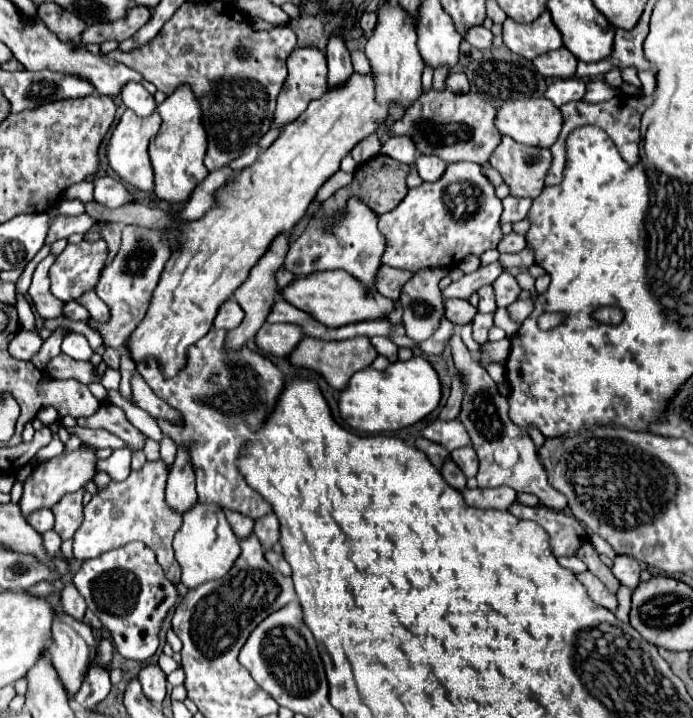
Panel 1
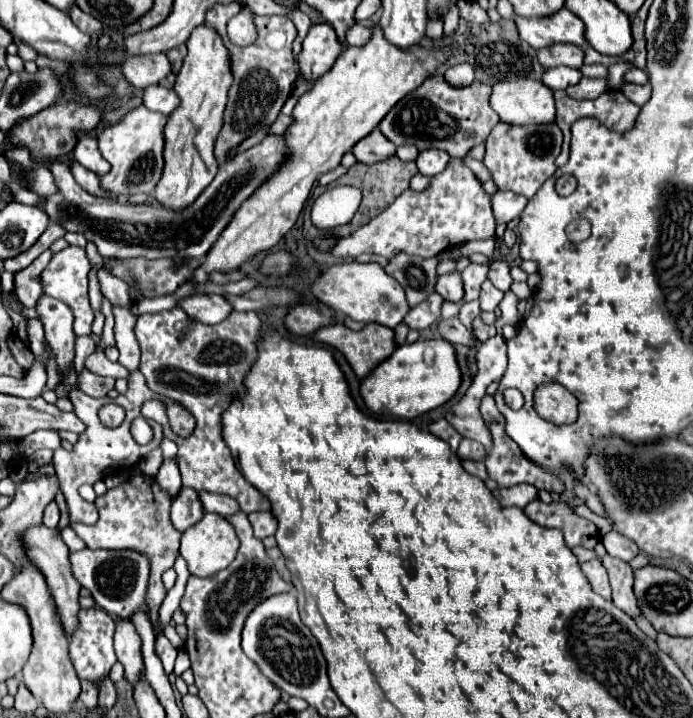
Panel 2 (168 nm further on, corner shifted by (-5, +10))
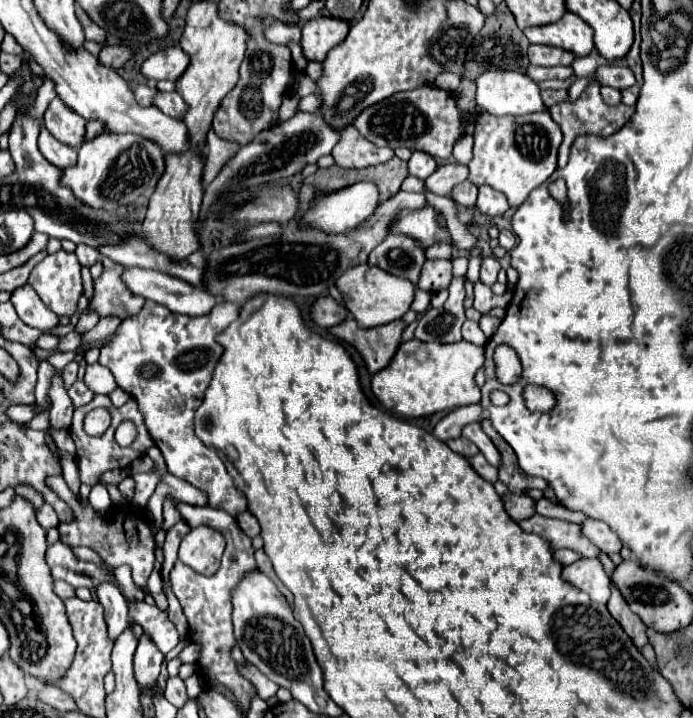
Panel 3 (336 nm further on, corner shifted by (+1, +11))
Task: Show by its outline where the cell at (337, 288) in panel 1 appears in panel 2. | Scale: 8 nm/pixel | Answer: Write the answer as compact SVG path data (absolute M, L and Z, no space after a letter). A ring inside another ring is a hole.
M336 263L318 275L318 279L310 285L310 291L320 303L334 309L336 313L344 313L354 321L376 321L390 329L394 329L410 311L402 285L386 275L378 263Z

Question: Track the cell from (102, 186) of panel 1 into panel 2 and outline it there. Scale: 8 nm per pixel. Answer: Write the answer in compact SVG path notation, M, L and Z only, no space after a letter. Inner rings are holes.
M80 135L78 137L78 145L76 145L76 151L74 151L74 157L80 165L84 165L88 171L104 177L108 171L110 171L110 165L108 161L100 155L98 151L98 143L94 139L94 135Z

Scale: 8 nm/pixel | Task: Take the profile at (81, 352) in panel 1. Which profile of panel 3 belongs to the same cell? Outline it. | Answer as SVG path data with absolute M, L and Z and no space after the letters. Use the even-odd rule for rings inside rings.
M58 250L56 254L48 254L30 274L28 284L36 290L40 300L58 316L72 316L78 306L78 298L82 294L82 278L80 278L80 262L76 254L66 250Z

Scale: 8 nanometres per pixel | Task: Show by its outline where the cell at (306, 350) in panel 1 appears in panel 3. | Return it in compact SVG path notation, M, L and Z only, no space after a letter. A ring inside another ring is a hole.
M354 318L344 320L342 324L334 326L330 332L342 340L346 340L348 344L352 344L364 358L364 362L368 364L368 372L376 374L382 368L386 368L390 364L390 360L394 358L398 346L400 346L400 338L402 332L406 328L406 322L396 320L378 328L370 328L364 330L356 324Z

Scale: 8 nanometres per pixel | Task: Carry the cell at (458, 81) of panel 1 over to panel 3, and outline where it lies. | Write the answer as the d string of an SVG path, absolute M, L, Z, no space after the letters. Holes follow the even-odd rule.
M444 72L442 76L438 76L438 78L434 80L434 86L436 86L436 88L446 90L446 92L450 92L450 94L458 88L458 84L460 84L460 78L454 76L454 74L450 74L450 72Z

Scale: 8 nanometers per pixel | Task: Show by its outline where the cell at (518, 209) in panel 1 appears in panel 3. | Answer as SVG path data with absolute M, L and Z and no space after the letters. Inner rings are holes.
M480 186L478 188L476 206L486 216L500 216L510 208L506 196L502 196L502 192L498 192L498 190L490 188L490 186Z

